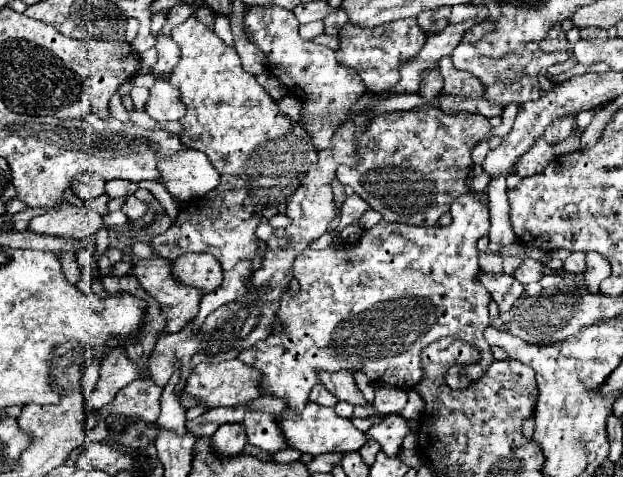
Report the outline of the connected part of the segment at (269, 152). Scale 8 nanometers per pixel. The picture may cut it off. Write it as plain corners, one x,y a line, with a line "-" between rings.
188,18
172,30
172,38
180,44
180,62
170,82
178,88
180,100
186,106
186,116
180,120
184,126
182,142
204,152
222,174
216,190
188,202
176,224
152,240
154,250
168,260
176,260
186,252
208,252
222,264
224,282
200,298
200,312
192,322
192,332
196,334
210,312
246,294
244,276
250,268
246,260
258,252
254,230
260,224
262,208
286,202
286,196
318,160
318,150
298,124
288,122
280,114
266,88
258,84
254,74
242,68
238,52
226,46
214,30
196,18

